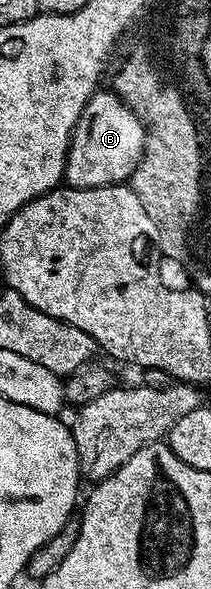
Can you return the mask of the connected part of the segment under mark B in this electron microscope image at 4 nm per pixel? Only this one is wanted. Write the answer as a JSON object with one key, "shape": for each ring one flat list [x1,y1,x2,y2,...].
{"shape":[[98,91,83,107,69,140,69,154,65,160,64,184,70,189,90,189,128,182,145,155,146,125,136,117,132,105,126,104,112,91]]}

